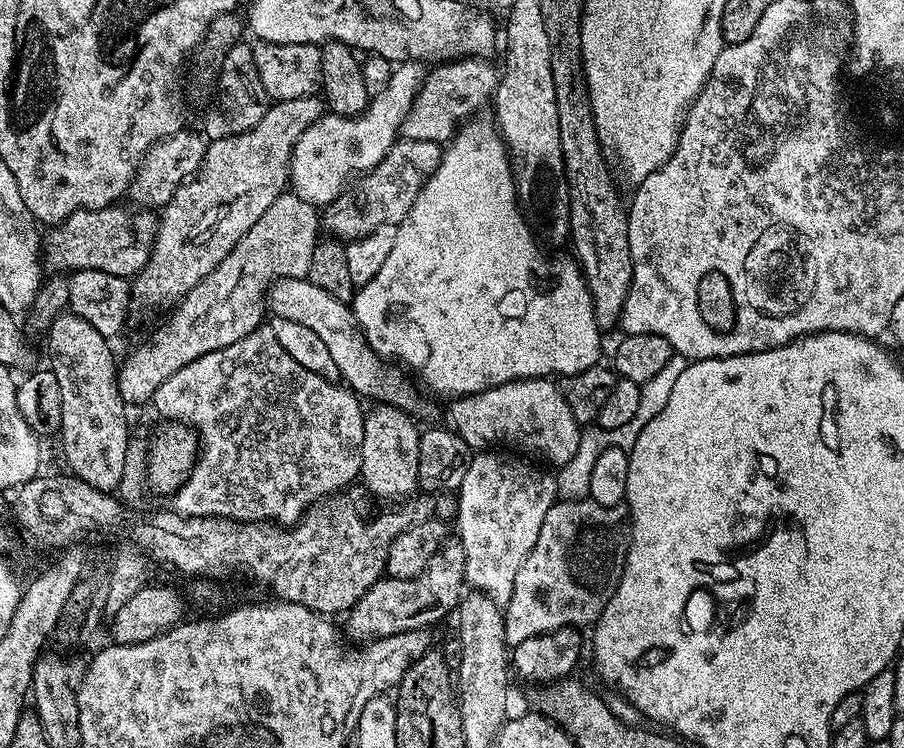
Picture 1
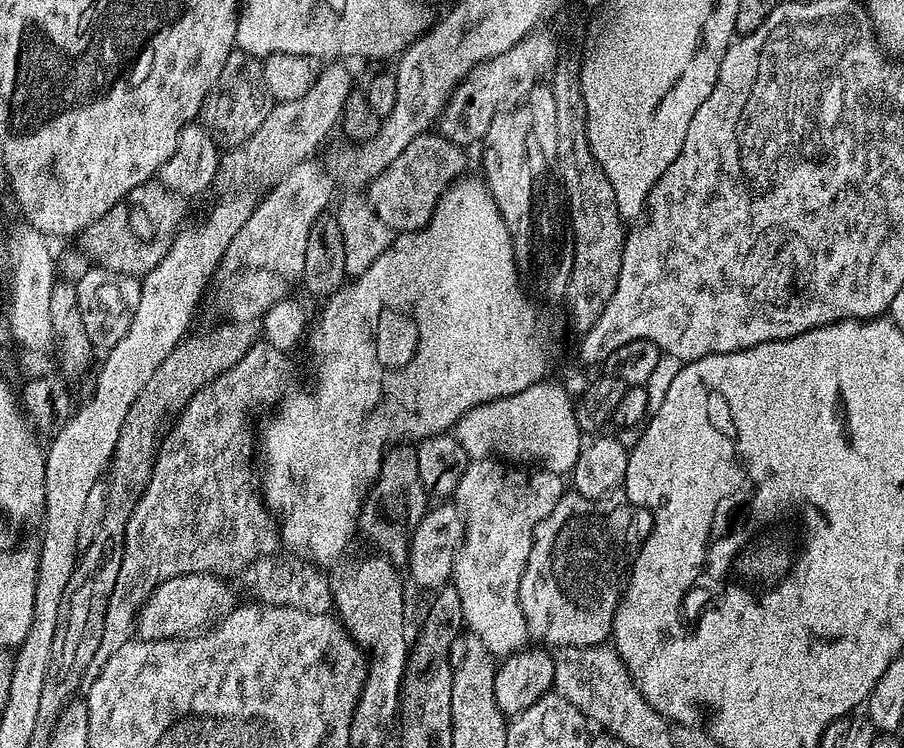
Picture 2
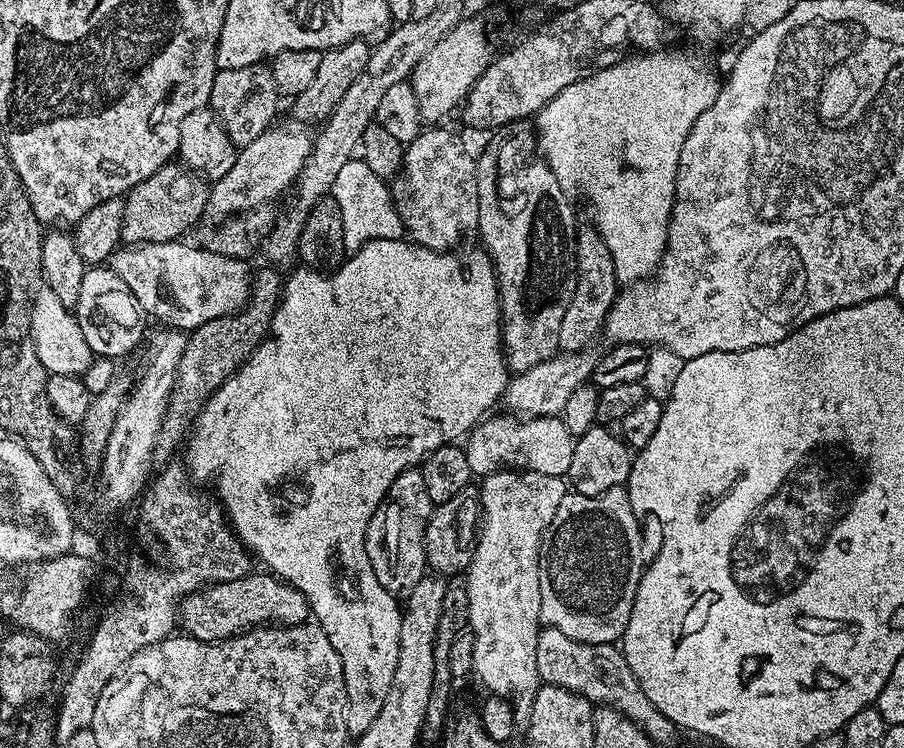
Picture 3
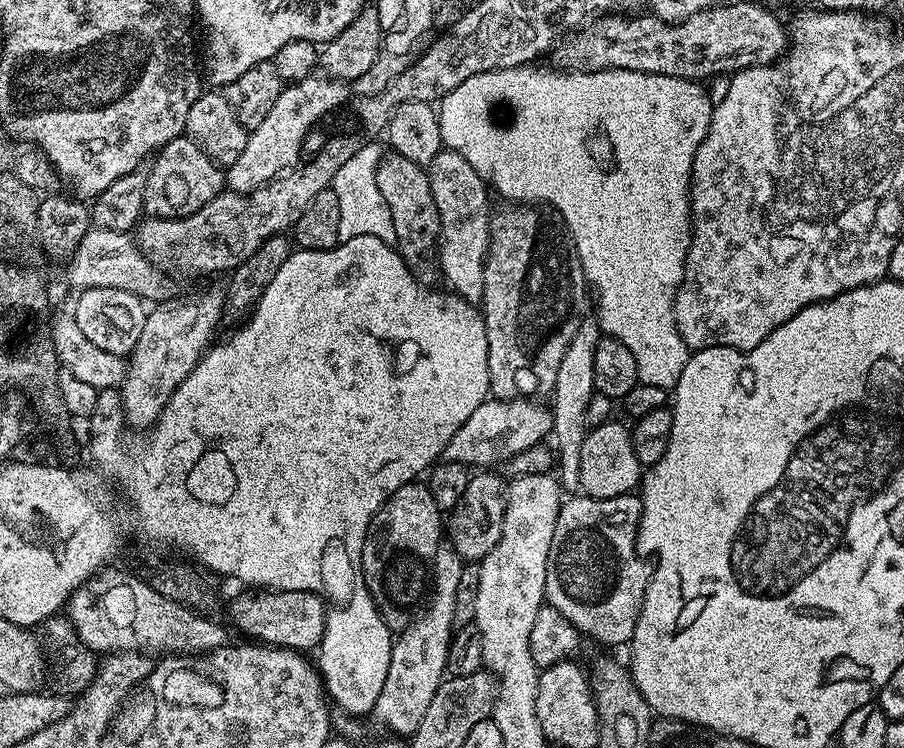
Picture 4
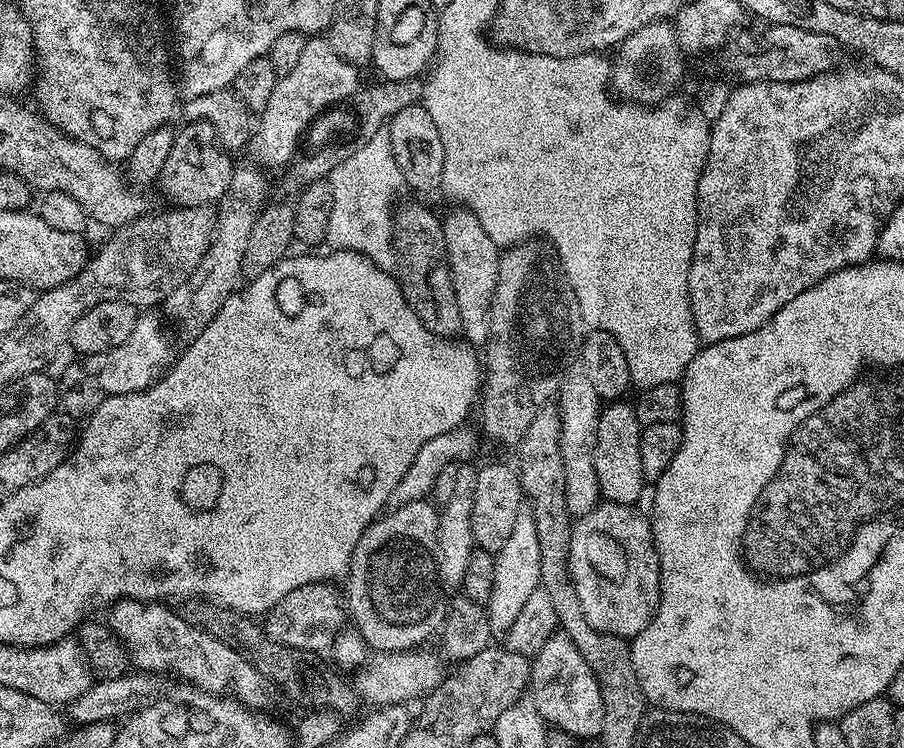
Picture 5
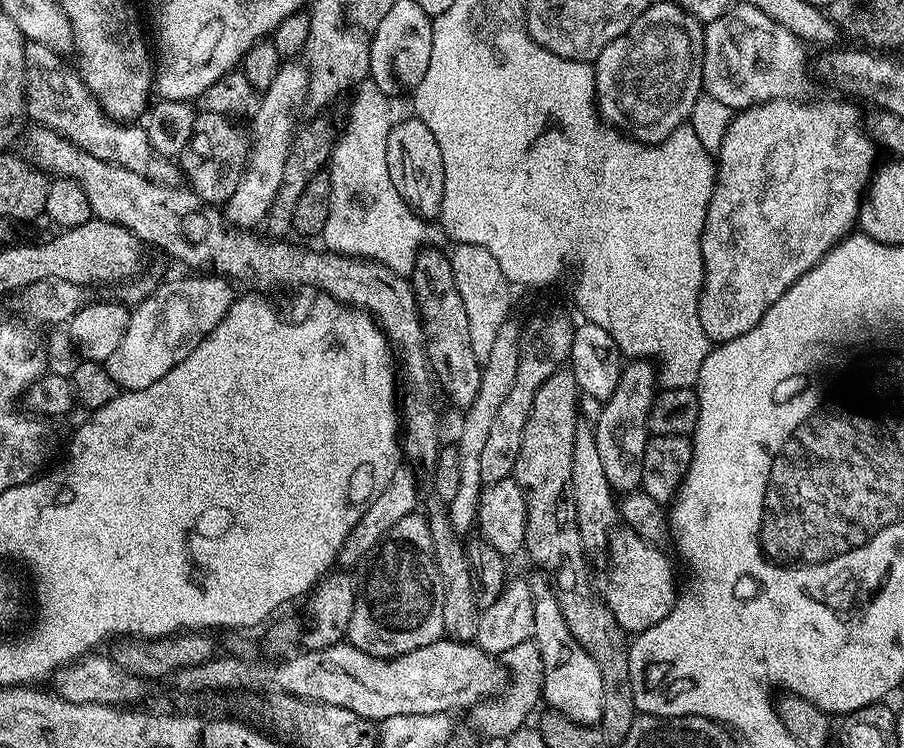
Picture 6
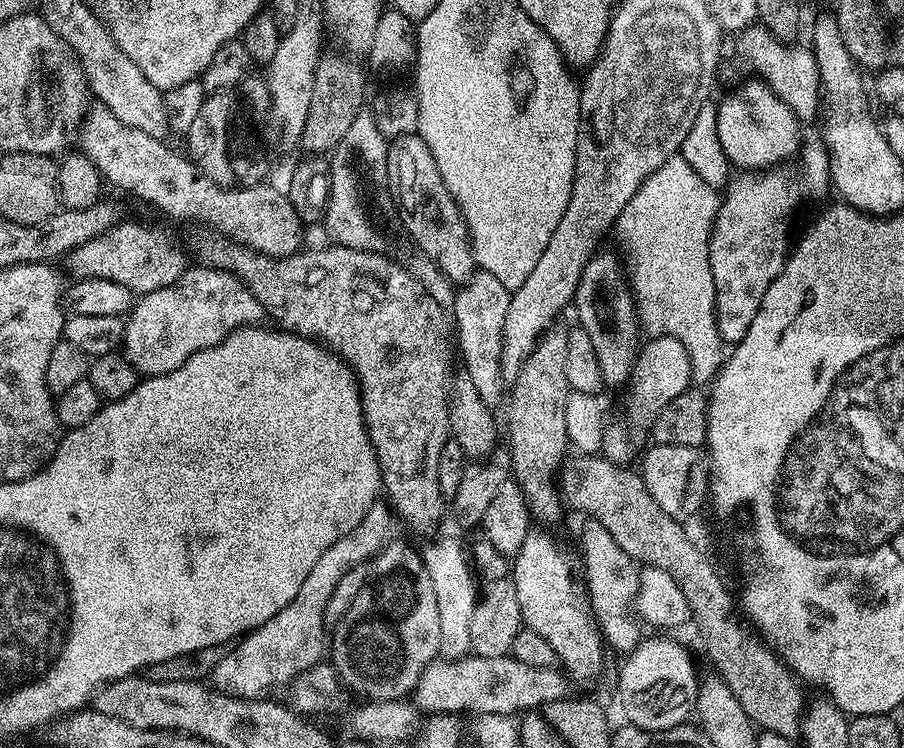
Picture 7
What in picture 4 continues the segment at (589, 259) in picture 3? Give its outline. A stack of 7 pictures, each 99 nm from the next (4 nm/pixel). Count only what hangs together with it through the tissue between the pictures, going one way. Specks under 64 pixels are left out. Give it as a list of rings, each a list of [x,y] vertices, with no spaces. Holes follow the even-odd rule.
[[[585,318],[580,321],[578,330],[566,346],[566,354],[562,358],[562,366],[558,366],[556,385],[550,393],[550,407],[552,410],[551,439],[556,439],[555,455],[558,457],[558,479],[565,489],[579,489],[580,475],[578,474],[578,458],[582,450],[582,442],[586,435],[584,419],[588,416],[588,407],[592,404],[592,396],[596,392],[594,386],[594,350],[601,338],[599,323],[595,319]]]

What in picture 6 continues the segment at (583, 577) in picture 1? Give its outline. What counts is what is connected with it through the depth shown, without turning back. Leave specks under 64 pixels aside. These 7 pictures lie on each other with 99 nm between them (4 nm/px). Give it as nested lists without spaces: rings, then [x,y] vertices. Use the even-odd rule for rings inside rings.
[[[624,526],[613,532],[608,541],[606,555],[608,555],[608,569],[604,572],[604,588],[602,584],[602,599],[607,608],[614,614],[618,626],[622,626],[629,634],[645,632],[650,626],[662,622],[666,614],[674,606],[678,595],[678,580],[672,577],[672,564],[660,553],[657,545],[644,540],[634,529]]]

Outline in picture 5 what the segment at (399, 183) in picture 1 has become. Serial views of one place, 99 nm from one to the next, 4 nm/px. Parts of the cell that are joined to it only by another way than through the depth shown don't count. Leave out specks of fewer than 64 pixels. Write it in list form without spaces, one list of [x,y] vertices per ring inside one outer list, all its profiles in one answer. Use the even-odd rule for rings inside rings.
[[[467,206],[453,207],[449,216],[443,217],[448,261],[454,278],[454,294],[458,294],[458,312],[462,314],[460,327],[467,341],[474,346],[487,345],[492,321],[494,290],[498,286],[498,266],[502,249],[486,234],[482,222]]]

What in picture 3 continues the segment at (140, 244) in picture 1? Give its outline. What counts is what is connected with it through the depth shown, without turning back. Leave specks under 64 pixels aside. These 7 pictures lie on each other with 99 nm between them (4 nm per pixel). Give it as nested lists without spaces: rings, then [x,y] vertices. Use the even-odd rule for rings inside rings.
[[[169,162],[160,167],[146,182],[138,182],[123,197],[120,239],[125,245],[157,244],[187,237],[187,232],[208,211],[209,181],[198,176],[179,162]]]

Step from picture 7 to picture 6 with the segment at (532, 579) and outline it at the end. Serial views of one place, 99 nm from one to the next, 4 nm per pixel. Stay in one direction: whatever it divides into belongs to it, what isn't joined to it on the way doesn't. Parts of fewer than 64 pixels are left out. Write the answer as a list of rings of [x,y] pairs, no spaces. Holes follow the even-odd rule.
[[[533,579],[530,587],[534,597],[532,635],[542,654],[544,667],[543,703],[551,711],[566,714],[566,718],[579,724],[599,725],[602,718],[602,670],[598,670],[594,658],[590,658],[590,654],[582,650],[574,634],[570,634],[570,626],[566,626],[562,618],[562,610],[552,593],[549,581]]]

